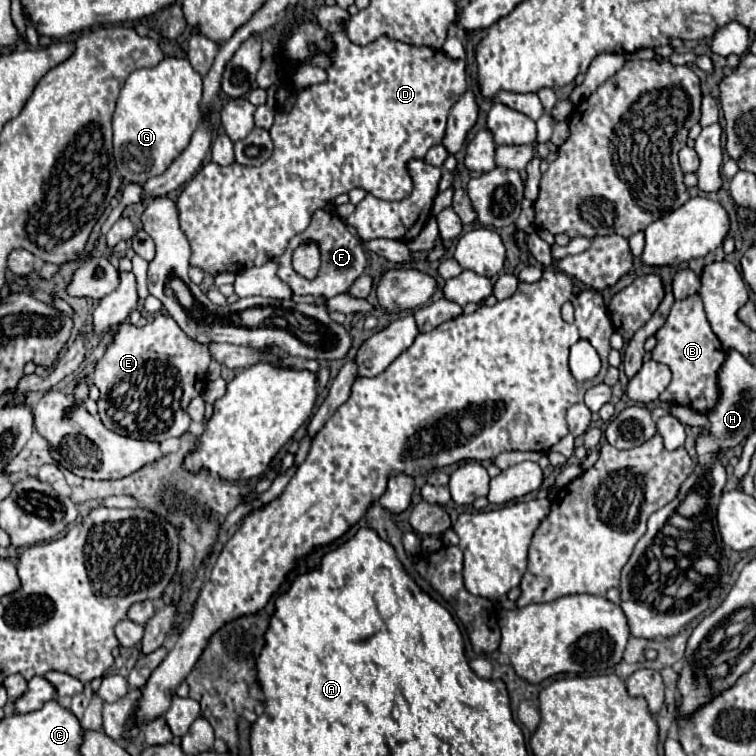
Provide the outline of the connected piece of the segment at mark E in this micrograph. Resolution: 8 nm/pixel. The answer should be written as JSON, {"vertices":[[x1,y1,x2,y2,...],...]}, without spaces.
{"vertices":[[155,313,153,323,147,323,145,327,135,327,129,321,125,321,115,329,111,345,95,365,93,383,101,391,97,407,103,425,113,433,145,441,165,441,169,437,181,437,191,425,187,405,193,397,203,393,209,363,211,355,205,349,205,345,199,345,193,339,189,339,169,315]]}

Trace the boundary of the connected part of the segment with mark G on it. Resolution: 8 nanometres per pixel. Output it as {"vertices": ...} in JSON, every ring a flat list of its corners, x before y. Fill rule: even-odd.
{"vertices":[[165,57,159,65,137,69,127,77,113,113,113,157,125,183,143,185,179,157,201,119,201,93,201,75,183,57]]}

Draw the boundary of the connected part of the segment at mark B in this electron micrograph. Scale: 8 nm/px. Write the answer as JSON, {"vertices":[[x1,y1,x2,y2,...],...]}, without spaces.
{"vertices":[[693,295,687,297,685,301,675,301,665,325,655,333,655,337,657,345,651,351,653,359,669,365,669,369,673,371,671,385,665,389,665,393,661,393,659,401,687,405,699,413,707,413,717,403,719,397,717,371,725,361,725,351,717,335,711,331,711,325,701,305,701,297]]}

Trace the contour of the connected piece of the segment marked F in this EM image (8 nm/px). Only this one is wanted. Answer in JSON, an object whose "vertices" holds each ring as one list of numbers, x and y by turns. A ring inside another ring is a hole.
{"vertices":[[319,209,319,211,313,213,309,227,307,227,303,233,299,233,299,235,295,235,295,237,291,239,287,251,285,251,277,261,279,261,279,265,281,265,279,271,277,271,277,277,279,277,285,285,289,285,289,289,291,289,295,295,313,295,313,297,323,295,323,297,327,297,327,299,329,299,329,297,335,297,335,295,339,295,339,293,345,293,345,291,351,287,351,283,353,283,353,281,365,271,365,267,369,265,369,257,367,257,367,253,365,253,361,241,359,241,357,237,353,237,353,235,347,231,347,227,345,227,345,223,341,221,339,215,335,215,335,213,325,213,323,209],[307,239,311,239,313,243,317,243,319,253,321,253,321,267,319,267,319,273,317,273,315,281,299,281,299,273,295,273,295,269,291,267,291,255,293,255,293,251,297,249,299,243,303,243,303,241,307,241]]}

